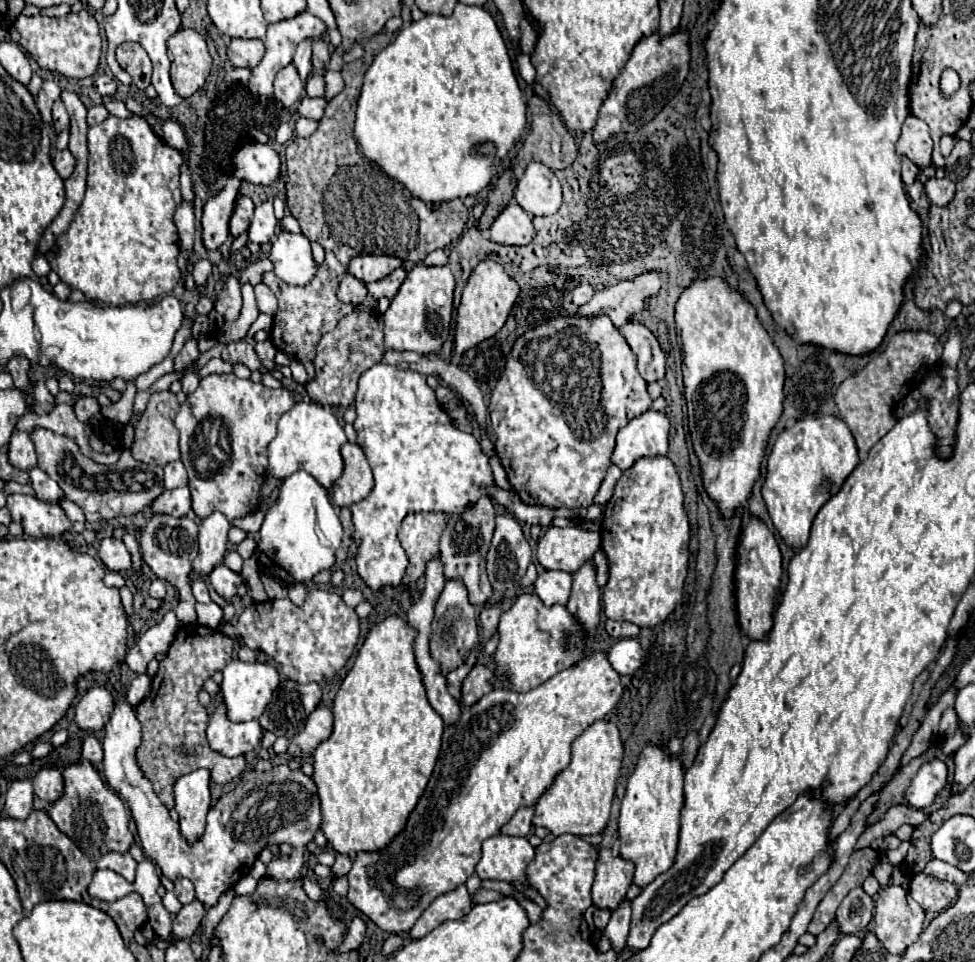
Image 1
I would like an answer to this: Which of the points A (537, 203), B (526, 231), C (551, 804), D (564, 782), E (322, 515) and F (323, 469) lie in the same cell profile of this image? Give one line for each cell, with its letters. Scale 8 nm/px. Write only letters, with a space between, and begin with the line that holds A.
A
B
C D
E
F

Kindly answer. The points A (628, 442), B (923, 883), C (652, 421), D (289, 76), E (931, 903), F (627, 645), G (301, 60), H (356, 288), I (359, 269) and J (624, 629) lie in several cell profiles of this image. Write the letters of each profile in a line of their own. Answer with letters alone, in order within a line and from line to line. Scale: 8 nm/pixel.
A C
B E
D
F
G
H
I
J

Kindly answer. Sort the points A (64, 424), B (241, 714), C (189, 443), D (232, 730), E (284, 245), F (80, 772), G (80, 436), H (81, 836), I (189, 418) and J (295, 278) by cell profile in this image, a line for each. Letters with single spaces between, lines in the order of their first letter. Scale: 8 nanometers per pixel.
A G
B
C I
D
E J
F H

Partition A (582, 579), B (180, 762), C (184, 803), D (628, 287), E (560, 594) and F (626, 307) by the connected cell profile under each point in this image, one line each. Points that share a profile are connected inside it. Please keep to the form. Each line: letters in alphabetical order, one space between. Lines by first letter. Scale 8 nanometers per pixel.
A
B
C
D F
E

